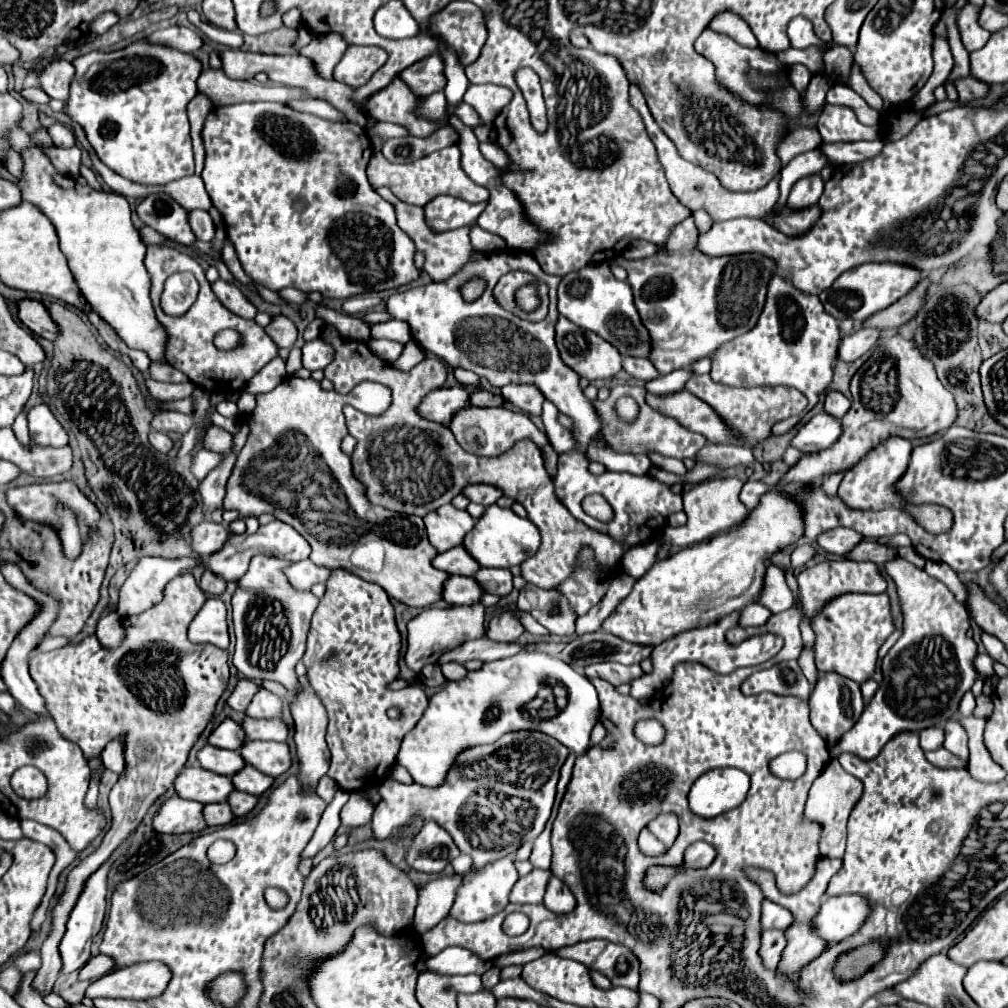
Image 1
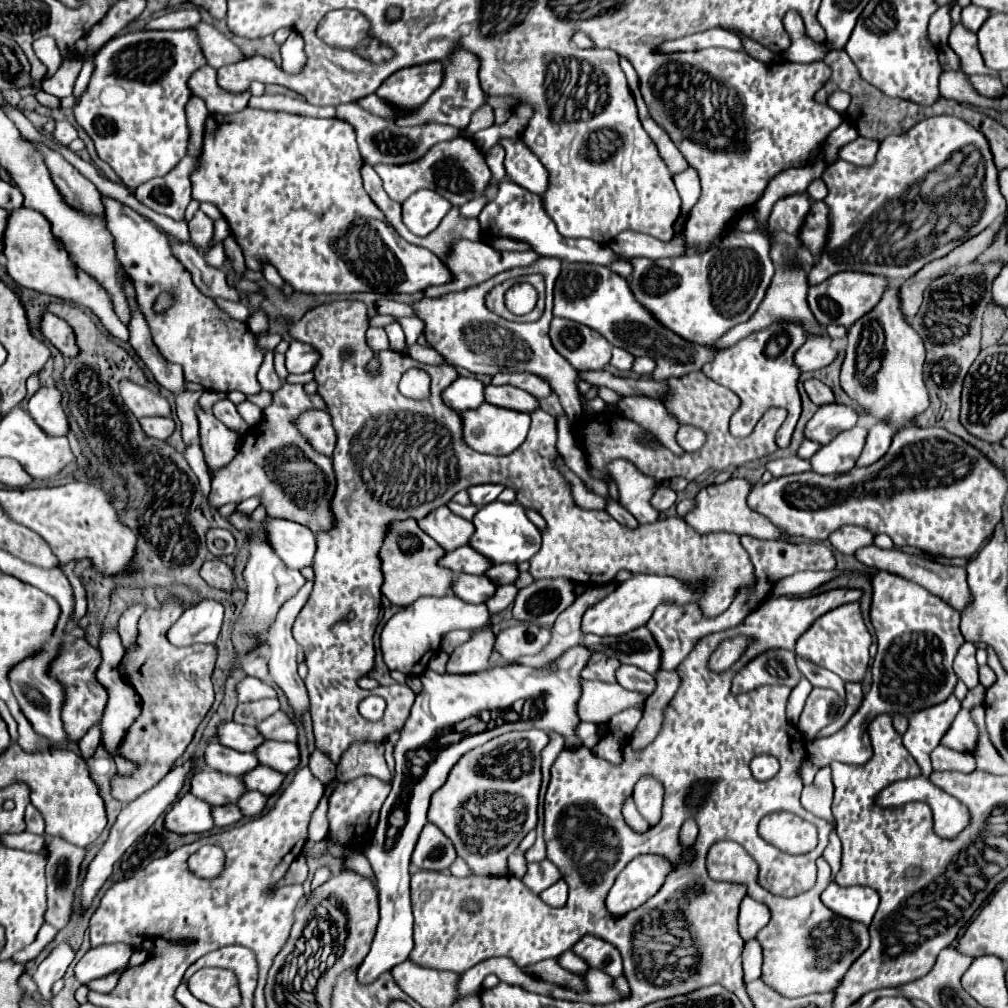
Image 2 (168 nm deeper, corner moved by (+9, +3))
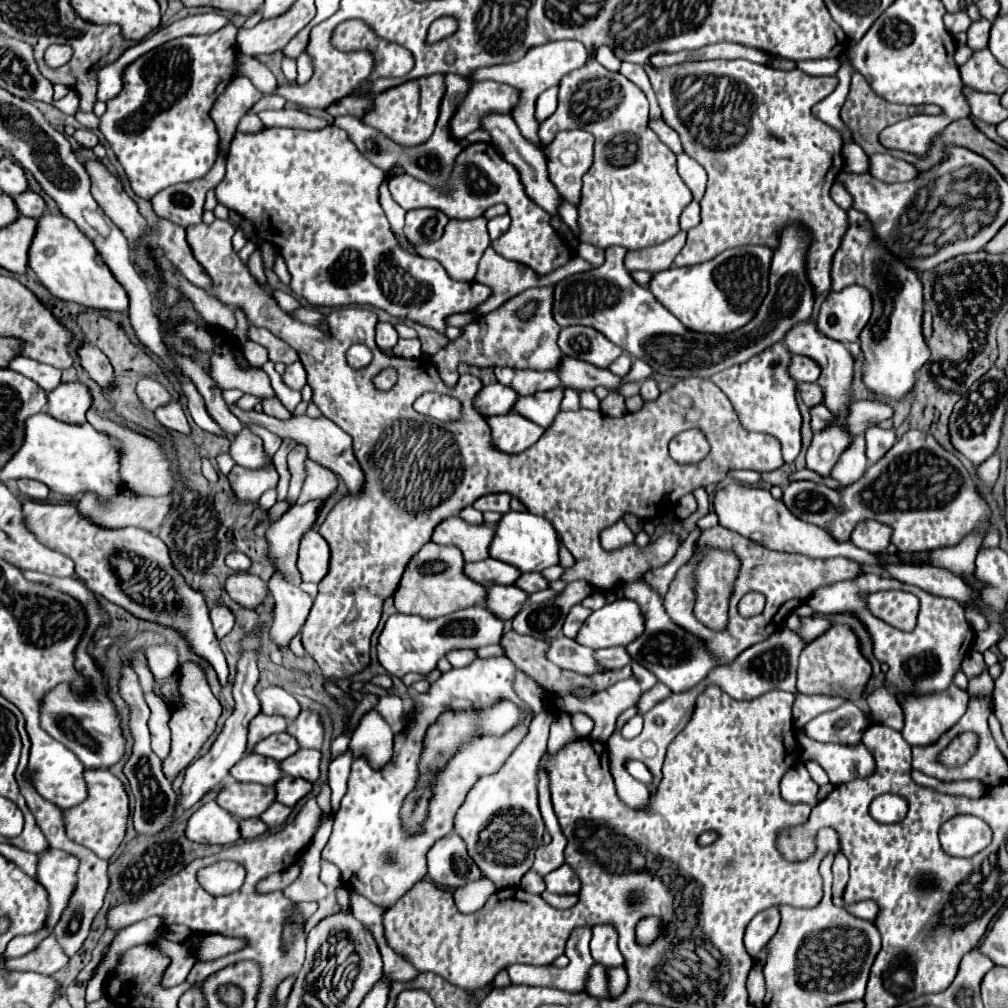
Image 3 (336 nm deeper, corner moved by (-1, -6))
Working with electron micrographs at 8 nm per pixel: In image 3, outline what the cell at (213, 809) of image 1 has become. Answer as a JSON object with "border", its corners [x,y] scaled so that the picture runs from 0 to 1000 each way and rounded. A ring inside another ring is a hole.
{"border":[[[239,813],[237,824],[239,824],[241,832],[251,832],[251,830],[261,828],[265,824],[265,818],[259,813]]]}

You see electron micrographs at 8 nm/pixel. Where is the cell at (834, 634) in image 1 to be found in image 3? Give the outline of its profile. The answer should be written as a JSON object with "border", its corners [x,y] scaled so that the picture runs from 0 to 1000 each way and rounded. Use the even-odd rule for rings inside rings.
{"border":[[[838,618],[826,620],[818,630],[811,632],[811,636],[805,636],[799,640],[793,652],[793,672],[791,672],[791,684],[793,688],[820,688],[820,689],[836,689],[842,688],[840,693],[848,695],[852,693],[860,682],[860,676],[864,672],[864,658],[856,652],[852,634],[846,628],[846,624]]]}

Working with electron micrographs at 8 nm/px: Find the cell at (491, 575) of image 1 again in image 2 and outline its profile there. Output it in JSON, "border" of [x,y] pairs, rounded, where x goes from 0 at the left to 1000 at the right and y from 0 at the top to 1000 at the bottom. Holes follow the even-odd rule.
{"border":[[[491,560],[483,565],[483,571],[491,579],[509,579],[515,571],[515,565],[513,565],[513,560]]]}

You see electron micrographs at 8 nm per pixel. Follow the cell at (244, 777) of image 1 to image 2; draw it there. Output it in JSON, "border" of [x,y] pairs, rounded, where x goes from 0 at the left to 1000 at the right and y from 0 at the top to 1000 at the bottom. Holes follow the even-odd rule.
{"border":[[[255,760],[253,764],[245,766],[241,774],[245,778],[245,784],[255,784],[255,786],[261,786],[263,790],[269,790],[279,782],[283,768],[273,766],[271,762],[265,762],[265,760]]]}

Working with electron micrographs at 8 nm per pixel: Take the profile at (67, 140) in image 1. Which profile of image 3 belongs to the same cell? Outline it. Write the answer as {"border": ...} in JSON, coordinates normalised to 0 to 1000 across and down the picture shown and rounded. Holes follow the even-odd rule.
{"border":[[[78,126],[78,128],[72,132],[72,138],[74,138],[78,144],[86,146],[86,148],[92,148],[92,146],[98,142],[98,140],[96,140],[96,134],[90,132],[90,130],[84,128],[84,126]]]}

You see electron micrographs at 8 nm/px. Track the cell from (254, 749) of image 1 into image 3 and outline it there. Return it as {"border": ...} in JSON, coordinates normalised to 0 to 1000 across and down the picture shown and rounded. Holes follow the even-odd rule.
{"border":[[[297,743],[283,755],[279,755],[279,765],[289,771],[299,771],[305,775],[313,775],[316,771],[316,755],[318,747],[313,743]]]}

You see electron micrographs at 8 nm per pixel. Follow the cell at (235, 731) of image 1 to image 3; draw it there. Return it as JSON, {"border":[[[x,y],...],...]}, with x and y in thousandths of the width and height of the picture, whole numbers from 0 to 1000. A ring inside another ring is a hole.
{"border":[[[275,727],[271,731],[263,731],[261,735],[257,735],[251,741],[251,747],[257,747],[257,749],[273,753],[273,755],[281,755],[287,749],[291,749],[295,743],[297,743],[297,739],[287,727]]]}

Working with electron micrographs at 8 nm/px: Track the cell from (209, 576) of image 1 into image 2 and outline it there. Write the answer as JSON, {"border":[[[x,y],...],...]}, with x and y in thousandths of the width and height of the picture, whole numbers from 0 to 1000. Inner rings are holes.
{"border":[[[207,556],[201,560],[199,563],[199,573],[211,581],[211,583],[217,583],[217,585],[223,585],[223,587],[229,587],[233,583],[233,569],[231,569],[231,563],[225,562],[223,558],[219,556]]]}

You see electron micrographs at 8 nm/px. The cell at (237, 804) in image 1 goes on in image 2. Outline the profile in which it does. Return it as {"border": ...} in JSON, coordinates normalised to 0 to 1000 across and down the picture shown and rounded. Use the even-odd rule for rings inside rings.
{"border":[[[243,786],[243,790],[239,790],[239,794],[235,796],[243,812],[253,812],[255,808],[259,808],[263,798],[265,798],[265,790],[259,786]]]}

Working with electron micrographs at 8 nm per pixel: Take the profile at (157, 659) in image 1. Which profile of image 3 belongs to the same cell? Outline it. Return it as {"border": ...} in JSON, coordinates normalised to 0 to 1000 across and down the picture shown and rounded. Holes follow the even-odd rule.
{"border":[[[188,656],[180,660],[178,668],[178,676],[176,676],[176,688],[178,688],[178,697],[170,699],[170,747],[166,749],[166,753],[162,755],[162,767],[168,775],[172,775],[178,765],[182,765],[197,747],[197,743],[201,741],[201,737],[209,731],[209,727],[213,725],[215,713],[219,709],[219,699],[215,695],[215,691],[209,688],[209,682],[205,678],[205,670],[201,668],[201,664]]]}

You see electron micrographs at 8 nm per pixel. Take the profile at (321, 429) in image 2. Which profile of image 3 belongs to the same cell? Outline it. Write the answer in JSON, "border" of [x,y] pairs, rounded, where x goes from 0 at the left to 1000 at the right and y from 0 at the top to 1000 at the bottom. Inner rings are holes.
{"border":[[[229,404],[229,408],[235,412],[235,416],[239,420],[249,420],[249,422],[257,422],[257,424],[263,424],[267,426],[269,430],[277,432],[279,436],[291,436],[293,439],[297,441],[303,441],[305,447],[307,447],[307,453],[311,457],[314,457],[316,461],[328,465],[330,469],[334,469],[346,487],[356,487],[358,481],[360,481],[360,469],[358,469],[358,463],[350,451],[350,445],[348,445],[348,434],[336,426],[330,418],[326,418],[324,414],[307,414],[307,412],[299,412],[299,414],[289,414],[289,416],[275,416],[275,414],[267,414],[263,412],[261,408],[255,410],[255,408],[239,408],[235,404]]]}

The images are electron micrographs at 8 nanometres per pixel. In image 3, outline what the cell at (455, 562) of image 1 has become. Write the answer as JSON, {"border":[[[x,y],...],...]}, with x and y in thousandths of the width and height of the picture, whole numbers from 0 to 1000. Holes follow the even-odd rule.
{"border":[[[485,553],[485,555],[473,557],[473,559],[463,559],[461,570],[467,576],[473,576],[481,582],[487,582],[487,580],[507,580],[507,578],[511,578],[511,574],[517,570],[517,566],[503,561],[503,559],[497,559],[497,557]]]}

